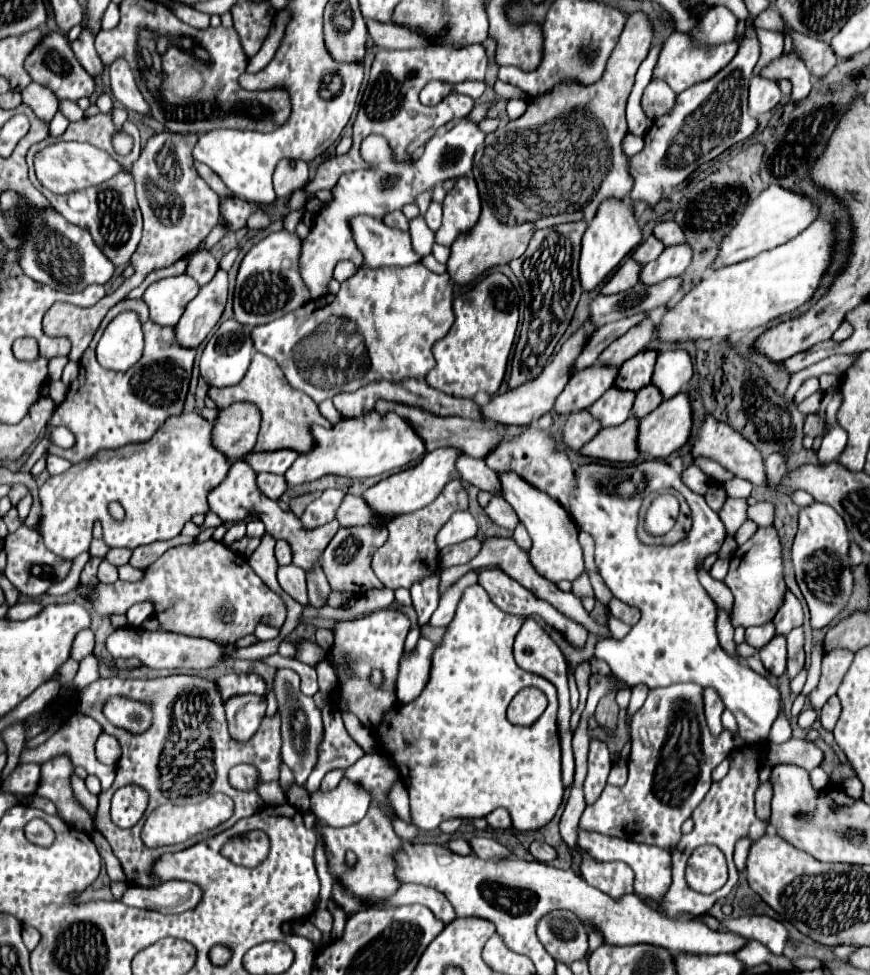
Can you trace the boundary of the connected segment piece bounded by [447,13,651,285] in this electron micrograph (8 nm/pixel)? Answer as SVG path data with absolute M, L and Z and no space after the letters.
M633 13L627 17L627 25L617 41L603 77L591 87L581 85L565 85L557 87L553 93L535 97L529 101L527 111L507 125L501 125L493 133L487 133L485 145L475 153L473 175L481 193L481 219L477 225L457 237L451 245L451 257L447 261L447 273L451 281L459 285L467 285L481 277L485 271L497 265L507 265L509 261L521 257L527 249L529 239L535 231L561 225L585 221L589 223L605 197L625 199L633 187L633 179L627 173L627 157L621 151L621 141L627 135L625 123L625 103L633 89L633 79L637 67L647 57L651 45L651 19L643 13Z

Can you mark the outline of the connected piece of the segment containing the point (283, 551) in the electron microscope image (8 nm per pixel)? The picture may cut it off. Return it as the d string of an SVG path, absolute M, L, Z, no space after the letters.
M279 539L277 541L277 545L275 545L275 557L277 557L277 563L279 565L289 565L291 563L293 551L289 549L289 543L285 539Z

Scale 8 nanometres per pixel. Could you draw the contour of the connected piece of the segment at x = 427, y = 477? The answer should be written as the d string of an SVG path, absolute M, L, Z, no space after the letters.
M437 449L437 451L431 451L427 453L419 465L407 469L407 471L401 471L397 475L391 475L383 481L379 481L377 485L369 487L365 493L363 493L363 499L365 503L371 507L371 511L375 513L377 523L373 523L373 527L387 527L389 521L405 515L405 513L413 513L417 509L423 509L425 505L429 505L437 493L441 493L441 489L445 487L445 483L449 483L451 479L457 479L457 471L453 467L455 463L455 457L459 455L461 451L457 449Z

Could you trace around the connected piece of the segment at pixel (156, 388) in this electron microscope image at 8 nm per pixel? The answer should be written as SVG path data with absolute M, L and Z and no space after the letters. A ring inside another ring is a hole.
M123 299L115 307L109 309L105 319L101 321L89 349L83 353L79 365L79 377L69 385L69 393L61 405L57 405L46 434L36 445L20 472L29 473L36 461L48 451L48 454L59 455L67 461L81 463L83 459L95 457L95 453L103 449L117 449L127 443L141 443L155 435L155 431L165 423L167 417L179 415L183 409L183 401L189 389L191 367L195 359L195 349L183 349L175 343L173 327L159 327L149 319L147 305L143 299ZM133 309L139 313L145 333L145 349L141 359L127 371L109 371L103 369L95 359L95 347L105 331L107 323L117 317L121 311ZM53 427L67 427L75 435L75 445L71 449L61 449L50 441Z

